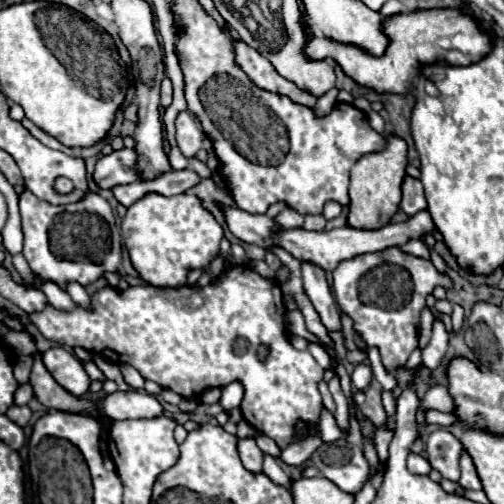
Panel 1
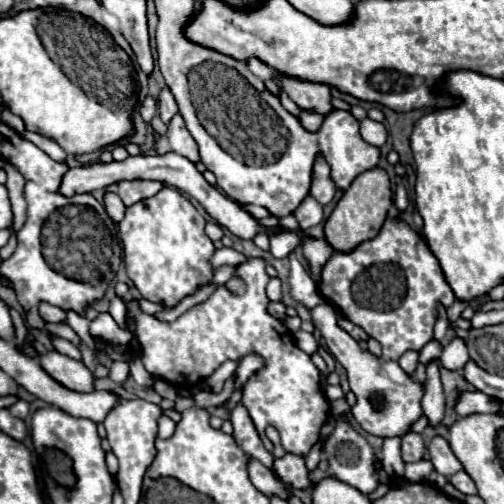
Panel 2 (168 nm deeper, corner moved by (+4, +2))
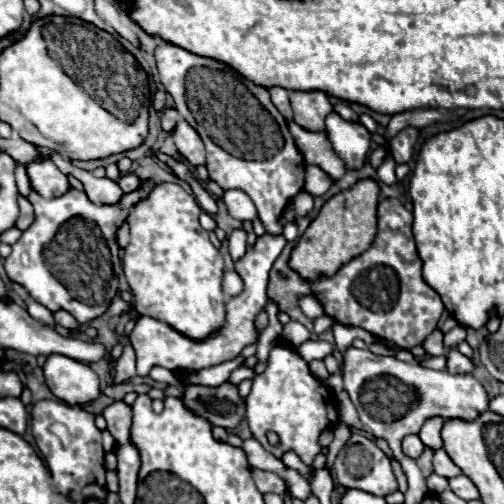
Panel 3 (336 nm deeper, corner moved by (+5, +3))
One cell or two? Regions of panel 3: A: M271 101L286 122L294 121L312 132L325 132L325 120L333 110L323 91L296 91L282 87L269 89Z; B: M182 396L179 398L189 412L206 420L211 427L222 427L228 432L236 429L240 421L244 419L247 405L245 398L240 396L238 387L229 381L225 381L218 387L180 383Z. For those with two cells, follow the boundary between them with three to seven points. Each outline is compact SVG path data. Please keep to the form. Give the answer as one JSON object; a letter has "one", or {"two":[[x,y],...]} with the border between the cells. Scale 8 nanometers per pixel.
{"A":{"two":[[290,91],[288,93],[288,100],[293,120]]},"B":"one"}

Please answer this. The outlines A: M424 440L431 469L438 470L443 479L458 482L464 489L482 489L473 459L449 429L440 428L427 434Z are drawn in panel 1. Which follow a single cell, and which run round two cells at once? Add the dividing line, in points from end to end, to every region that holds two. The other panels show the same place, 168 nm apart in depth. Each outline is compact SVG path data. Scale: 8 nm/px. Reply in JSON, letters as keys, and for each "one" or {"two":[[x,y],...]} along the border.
{"A":{"two":[[464,451],[459,456],[458,481]]}}

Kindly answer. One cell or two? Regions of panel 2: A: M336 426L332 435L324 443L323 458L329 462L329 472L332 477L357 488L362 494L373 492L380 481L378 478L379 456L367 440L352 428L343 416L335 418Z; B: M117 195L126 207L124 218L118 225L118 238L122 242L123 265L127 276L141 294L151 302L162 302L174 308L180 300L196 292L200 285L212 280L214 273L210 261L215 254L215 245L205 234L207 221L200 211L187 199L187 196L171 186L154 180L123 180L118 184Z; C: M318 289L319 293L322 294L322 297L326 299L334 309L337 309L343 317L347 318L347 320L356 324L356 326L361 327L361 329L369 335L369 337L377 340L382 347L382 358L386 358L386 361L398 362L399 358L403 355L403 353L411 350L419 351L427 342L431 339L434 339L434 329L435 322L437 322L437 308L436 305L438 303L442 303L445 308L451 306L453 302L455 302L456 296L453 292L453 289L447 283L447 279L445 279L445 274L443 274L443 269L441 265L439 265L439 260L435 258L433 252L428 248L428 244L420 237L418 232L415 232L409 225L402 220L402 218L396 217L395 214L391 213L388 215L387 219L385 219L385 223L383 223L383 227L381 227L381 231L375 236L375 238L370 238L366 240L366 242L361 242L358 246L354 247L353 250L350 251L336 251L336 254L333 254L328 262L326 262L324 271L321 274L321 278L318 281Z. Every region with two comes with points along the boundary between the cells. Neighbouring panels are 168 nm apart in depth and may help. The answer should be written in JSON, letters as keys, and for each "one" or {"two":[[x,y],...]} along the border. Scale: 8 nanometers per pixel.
{"A":"one","B":{"two":[[164,187],[150,197],[145,197],[126,207]]},"C":"one"}

